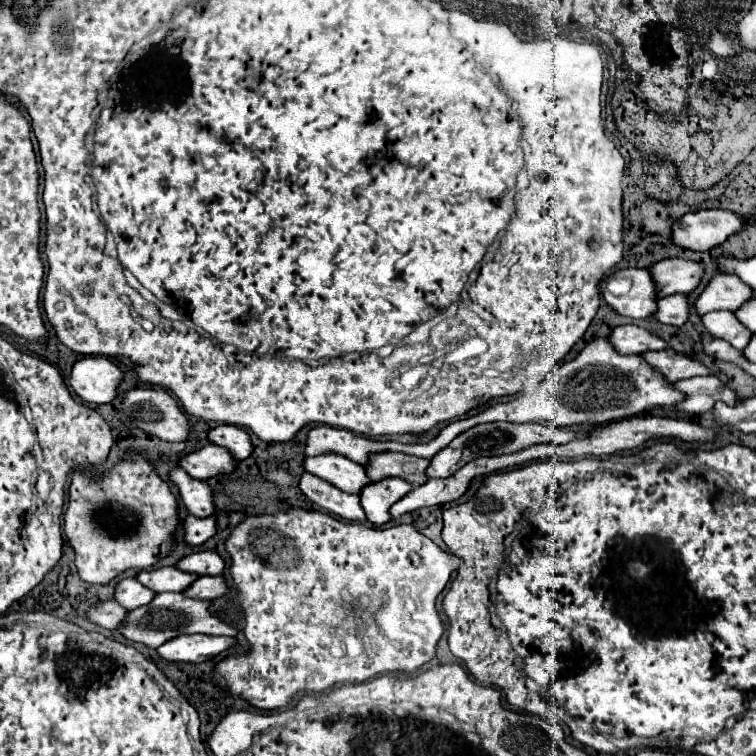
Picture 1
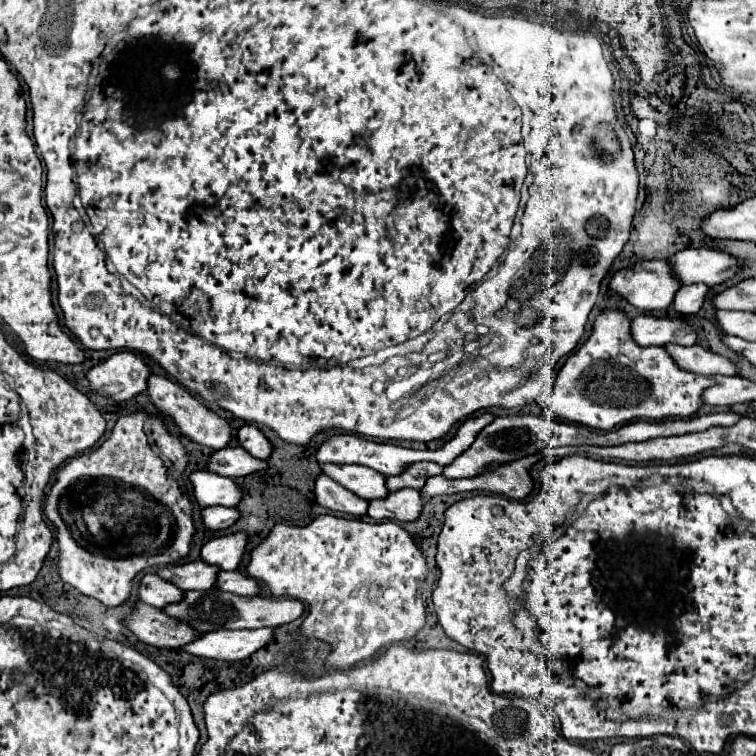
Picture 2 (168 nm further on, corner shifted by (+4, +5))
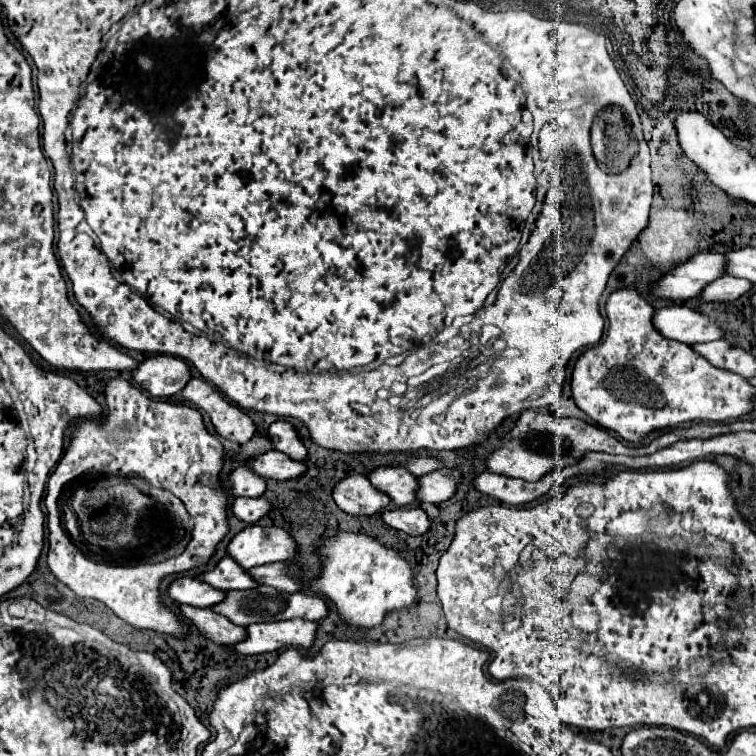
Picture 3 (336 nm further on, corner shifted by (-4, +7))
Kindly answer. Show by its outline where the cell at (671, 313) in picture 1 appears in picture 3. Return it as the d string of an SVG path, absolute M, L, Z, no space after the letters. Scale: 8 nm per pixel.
M724 275L724 277L718 277L712 283L708 283L704 287L704 291L700 293L700 299L708 301L708 303L710 301L734 301L740 295L744 295L750 287L752 287L750 281L734 279L730 275Z

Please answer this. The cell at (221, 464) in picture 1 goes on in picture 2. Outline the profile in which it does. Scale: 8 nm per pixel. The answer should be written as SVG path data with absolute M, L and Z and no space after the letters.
M224 447L212 453L208 471L226 477L246 477L250 473L266 469L268 463L262 459L252 457L244 447Z

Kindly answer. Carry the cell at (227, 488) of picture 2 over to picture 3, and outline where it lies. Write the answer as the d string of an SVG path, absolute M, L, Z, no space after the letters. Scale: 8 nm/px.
M238 467L236 471L232 471L228 481L234 497L260 497L266 489L266 481L246 467Z

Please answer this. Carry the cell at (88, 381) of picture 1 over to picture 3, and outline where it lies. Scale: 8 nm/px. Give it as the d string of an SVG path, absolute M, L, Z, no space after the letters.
M152 355L130 371L132 381L152 397L176 395L190 379L188 365L174 355Z

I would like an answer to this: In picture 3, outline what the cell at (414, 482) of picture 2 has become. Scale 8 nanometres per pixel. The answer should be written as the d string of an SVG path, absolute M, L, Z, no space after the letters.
M436 469L432 473L426 473L418 477L418 489L416 489L416 499L418 501L428 501L428 503L440 503L446 501L454 495L456 485L460 481L460 471L458 469Z

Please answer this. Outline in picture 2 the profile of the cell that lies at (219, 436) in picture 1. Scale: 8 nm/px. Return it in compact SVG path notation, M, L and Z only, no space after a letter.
M244 425L238 431L238 441L250 455L254 455L258 459L268 459L268 455L272 455L270 441L256 425Z

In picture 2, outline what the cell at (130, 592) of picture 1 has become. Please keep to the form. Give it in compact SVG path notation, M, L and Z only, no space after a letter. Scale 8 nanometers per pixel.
M148 573L144 575L140 585L140 599L148 605L162 609L168 603L180 603L180 599L184 599L184 591L178 589L174 583L158 579L156 573Z

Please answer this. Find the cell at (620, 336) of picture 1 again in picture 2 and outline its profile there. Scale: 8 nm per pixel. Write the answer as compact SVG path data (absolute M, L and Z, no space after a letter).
M640 315L632 321L632 337L638 345L694 345L698 341L696 329L684 319L660 319L652 315Z

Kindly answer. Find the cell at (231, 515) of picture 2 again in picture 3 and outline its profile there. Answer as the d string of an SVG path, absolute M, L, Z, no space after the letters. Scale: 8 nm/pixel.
M236 497L230 509L236 519L240 519L244 523L256 523L264 513L268 513L268 501L264 501L262 497L258 497L258 499Z

